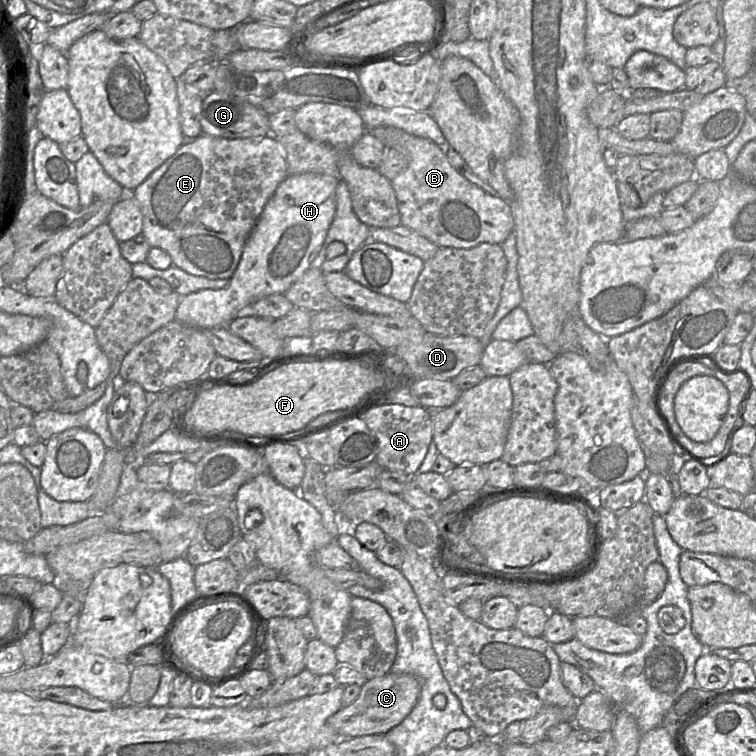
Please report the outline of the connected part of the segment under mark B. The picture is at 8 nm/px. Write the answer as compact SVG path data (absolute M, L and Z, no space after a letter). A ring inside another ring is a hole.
M379 126L376 127L371 131L373 135L378 138L386 148L394 148L401 152L407 161L407 166L403 171L401 171L396 177L391 180L393 189L396 194L398 208L401 217L401 224L407 226L419 234L423 235L439 247L454 247L454 248L461 248L461 249L468 249L475 247L481 243L490 243L490 244L499 244L501 245L502 242L509 236L509 234L514 230L514 219L512 215L512 209L510 206L510 202L504 200L499 195L492 195L481 189L480 187L476 186L475 184L471 183L468 179L466 179L462 174L460 174L448 161L445 148L437 145L430 139L422 138L418 136L414 136L405 132L402 129L393 127L393 126Z

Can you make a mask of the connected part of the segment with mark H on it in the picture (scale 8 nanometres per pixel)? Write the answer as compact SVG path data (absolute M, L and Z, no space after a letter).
M289 173L277 186L265 204L256 224L244 244L240 261L230 277L230 283L222 289L204 289L182 296L175 313L175 320L200 329L210 329L227 324L238 317L239 311L254 301L285 291L298 280L318 254L325 240L336 211L336 187L339 177L319 173Z

